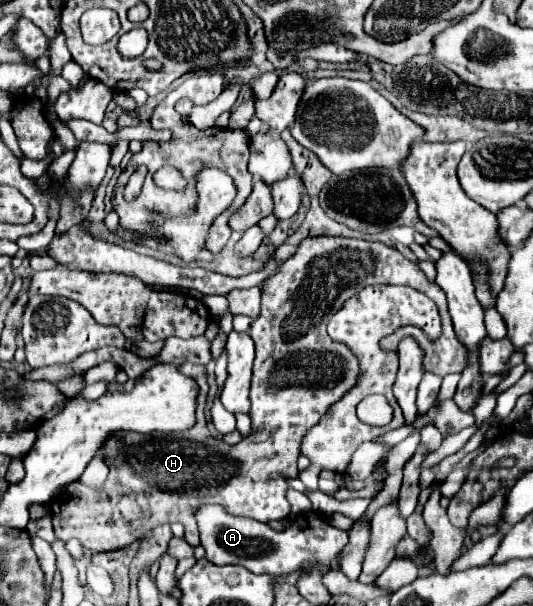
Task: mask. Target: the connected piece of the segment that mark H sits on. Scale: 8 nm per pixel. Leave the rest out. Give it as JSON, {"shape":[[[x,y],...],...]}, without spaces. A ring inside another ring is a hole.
{"shape":[[[332,235],[306,237],[298,251],[280,265],[278,273],[264,281],[262,313],[252,321],[250,336],[255,345],[249,393],[252,435],[231,449],[212,437],[204,417],[206,399],[200,395],[198,425],[190,431],[168,433],[168,439],[164,433],[122,433],[122,439],[108,437],[102,445],[104,461],[110,467],[106,487],[102,487],[101,493],[79,480],[67,484],[72,489],[82,487],[80,493],[84,492],[85,499],[76,497],[74,503],[64,503],[64,515],[56,515],[56,537],[62,541],[78,539],[88,551],[102,553],[124,549],[158,525],[182,523],[186,529],[184,539],[196,547],[200,543],[196,513],[206,503],[218,503],[232,515],[250,517],[262,523],[284,519],[290,513],[284,477],[298,475],[298,457],[304,435],[320,421],[330,405],[344,397],[344,391],[358,383],[360,377],[360,363],[352,357],[352,351],[346,345],[332,341],[326,333],[328,303],[335,299],[334,314],[351,296],[365,286],[375,284],[414,287],[438,305],[442,317],[442,337],[436,343],[430,343],[418,327],[400,327],[380,341],[382,349],[398,351],[400,341],[412,337],[420,349],[424,349],[424,373],[444,377],[448,373],[460,373],[466,367],[466,349],[454,335],[446,295],[436,283],[428,283],[416,263],[384,243]],[[338,281],[366,281],[366,284],[348,286],[338,294]]]}

